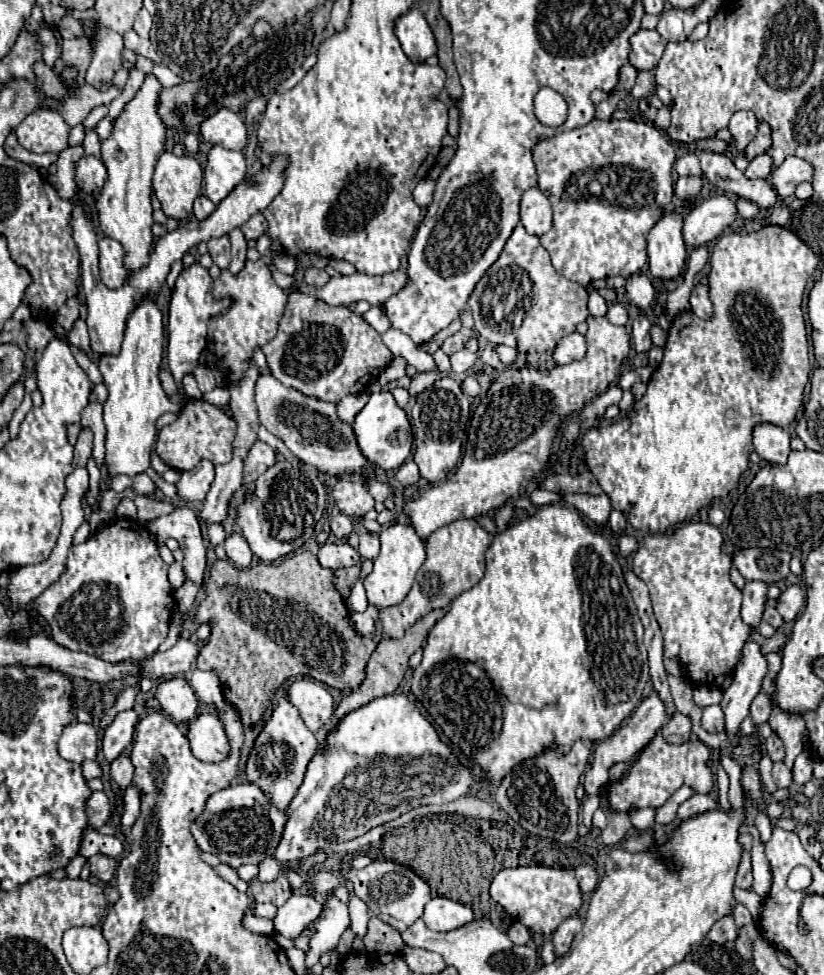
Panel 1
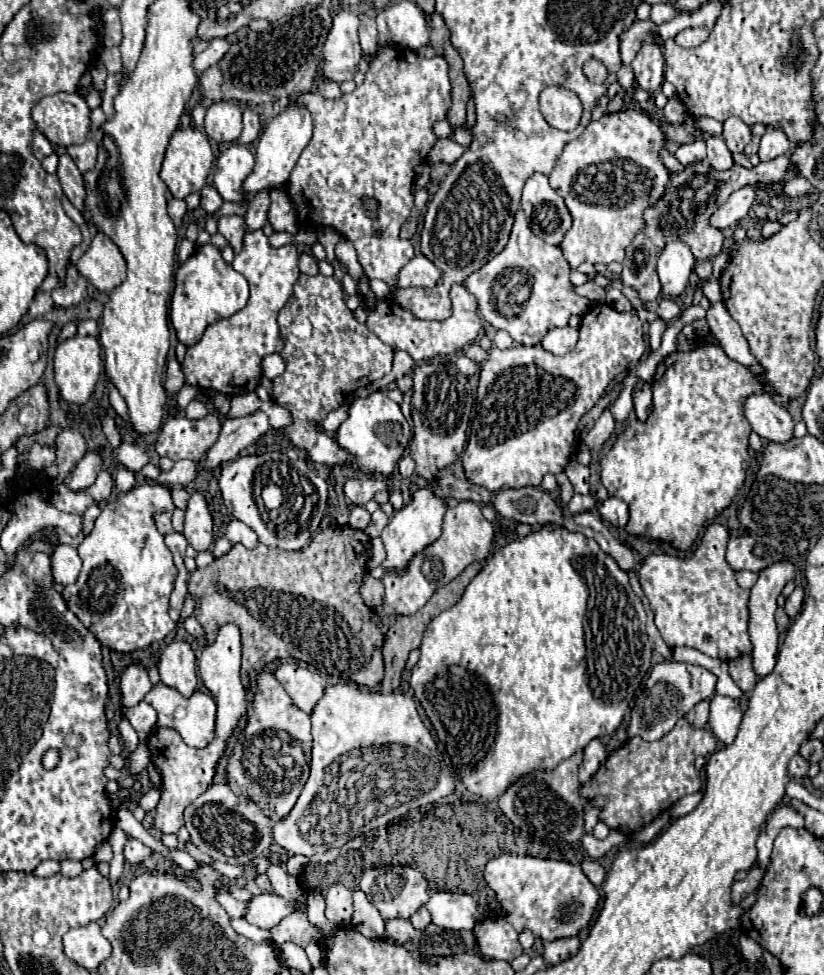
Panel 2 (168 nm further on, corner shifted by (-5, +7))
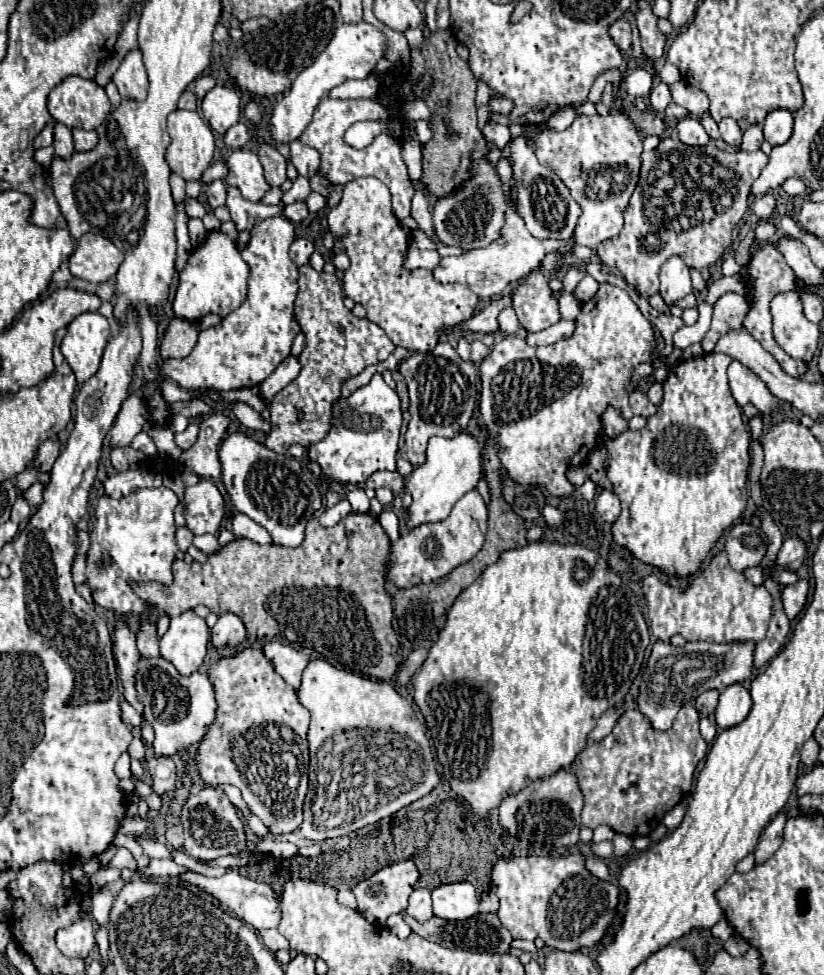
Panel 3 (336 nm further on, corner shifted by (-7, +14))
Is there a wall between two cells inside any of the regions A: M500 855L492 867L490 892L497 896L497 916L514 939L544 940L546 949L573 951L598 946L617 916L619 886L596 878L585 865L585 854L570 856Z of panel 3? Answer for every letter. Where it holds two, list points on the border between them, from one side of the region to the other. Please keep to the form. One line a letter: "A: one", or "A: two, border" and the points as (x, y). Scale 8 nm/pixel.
A: one

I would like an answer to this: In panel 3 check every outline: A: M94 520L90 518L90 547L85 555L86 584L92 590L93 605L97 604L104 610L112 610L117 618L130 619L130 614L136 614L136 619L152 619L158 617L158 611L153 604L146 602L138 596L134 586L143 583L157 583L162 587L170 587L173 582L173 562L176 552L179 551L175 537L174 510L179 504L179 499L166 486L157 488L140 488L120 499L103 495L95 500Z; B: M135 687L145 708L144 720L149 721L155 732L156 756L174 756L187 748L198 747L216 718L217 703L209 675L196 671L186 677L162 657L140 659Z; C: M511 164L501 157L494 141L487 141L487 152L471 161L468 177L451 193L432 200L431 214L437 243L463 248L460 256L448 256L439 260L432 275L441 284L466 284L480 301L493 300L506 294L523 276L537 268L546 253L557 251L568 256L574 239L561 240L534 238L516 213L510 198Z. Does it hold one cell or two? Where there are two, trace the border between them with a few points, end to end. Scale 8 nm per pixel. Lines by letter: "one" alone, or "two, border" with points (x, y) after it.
A: one
B: one
C: two, border (500, 156), (496, 167), (508, 206), (500, 234), (485, 247), (464, 251)

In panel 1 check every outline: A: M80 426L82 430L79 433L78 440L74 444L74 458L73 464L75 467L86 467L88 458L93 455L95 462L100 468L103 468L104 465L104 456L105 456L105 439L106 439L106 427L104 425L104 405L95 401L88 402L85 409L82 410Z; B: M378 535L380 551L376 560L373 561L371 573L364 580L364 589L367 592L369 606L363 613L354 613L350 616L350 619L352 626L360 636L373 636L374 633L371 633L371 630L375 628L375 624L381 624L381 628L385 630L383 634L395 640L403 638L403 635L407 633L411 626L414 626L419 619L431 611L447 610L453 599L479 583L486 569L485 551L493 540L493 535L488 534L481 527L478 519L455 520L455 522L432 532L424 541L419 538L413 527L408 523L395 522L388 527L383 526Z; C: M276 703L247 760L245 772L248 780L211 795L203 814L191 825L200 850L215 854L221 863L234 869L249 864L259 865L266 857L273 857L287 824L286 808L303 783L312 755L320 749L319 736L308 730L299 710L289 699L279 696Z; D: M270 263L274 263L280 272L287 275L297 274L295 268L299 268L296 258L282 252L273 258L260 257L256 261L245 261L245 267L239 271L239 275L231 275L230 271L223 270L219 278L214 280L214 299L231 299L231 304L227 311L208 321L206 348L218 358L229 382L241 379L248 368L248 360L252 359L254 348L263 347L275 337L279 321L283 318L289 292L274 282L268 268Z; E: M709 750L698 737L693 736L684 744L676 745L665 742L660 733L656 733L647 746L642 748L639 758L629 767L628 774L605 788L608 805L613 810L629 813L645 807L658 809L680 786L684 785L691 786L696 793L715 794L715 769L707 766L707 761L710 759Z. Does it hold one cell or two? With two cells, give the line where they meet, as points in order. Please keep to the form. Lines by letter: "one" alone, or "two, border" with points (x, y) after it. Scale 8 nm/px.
A: two, border (82, 427), (87, 426), (92, 431), (92, 454)
B: two, border (424, 540), (425, 559), (418, 568), (406, 596), (396, 605), (384, 608), (369, 605)
C: two, border (247, 781), (255, 783), (280, 809), (285, 810)
D: one
E: one

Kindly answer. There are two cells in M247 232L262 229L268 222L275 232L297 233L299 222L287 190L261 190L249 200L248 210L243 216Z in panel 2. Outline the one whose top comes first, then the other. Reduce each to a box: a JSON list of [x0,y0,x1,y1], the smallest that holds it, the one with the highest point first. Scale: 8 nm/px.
[[268,188,299,233],[243,190,271,232]]

